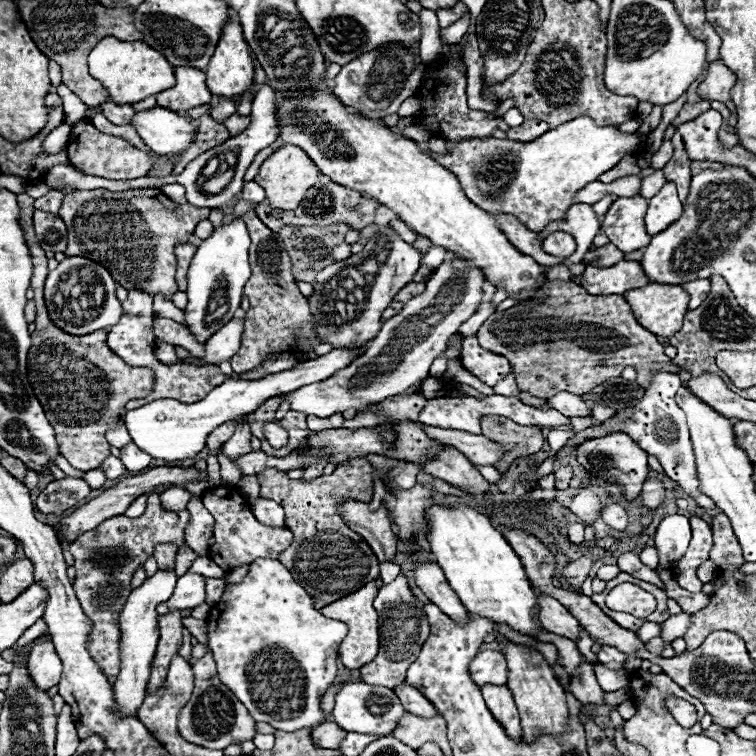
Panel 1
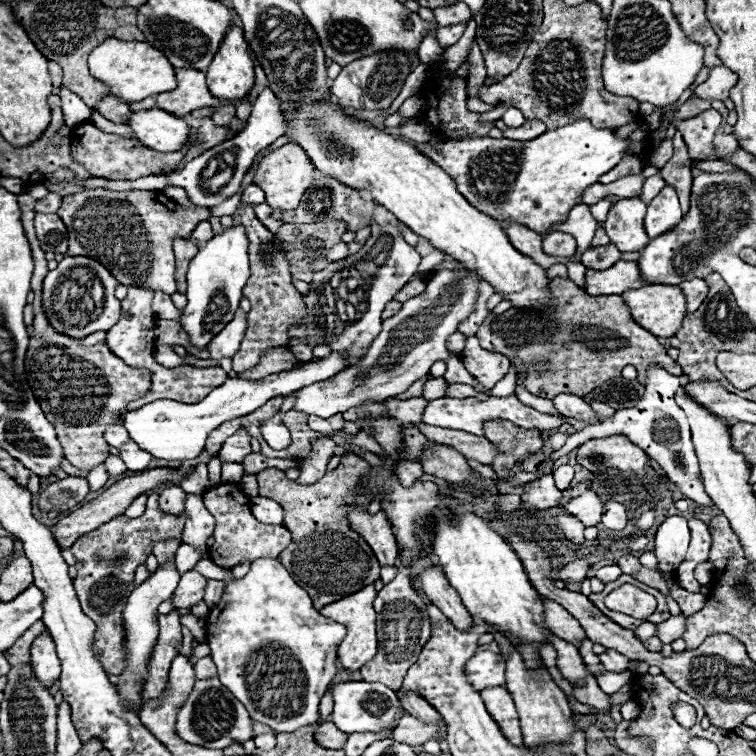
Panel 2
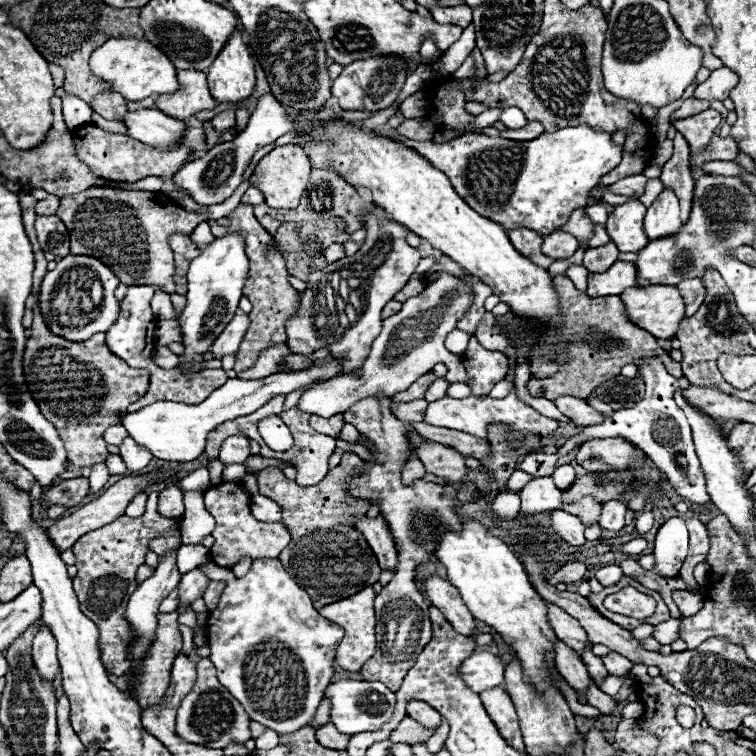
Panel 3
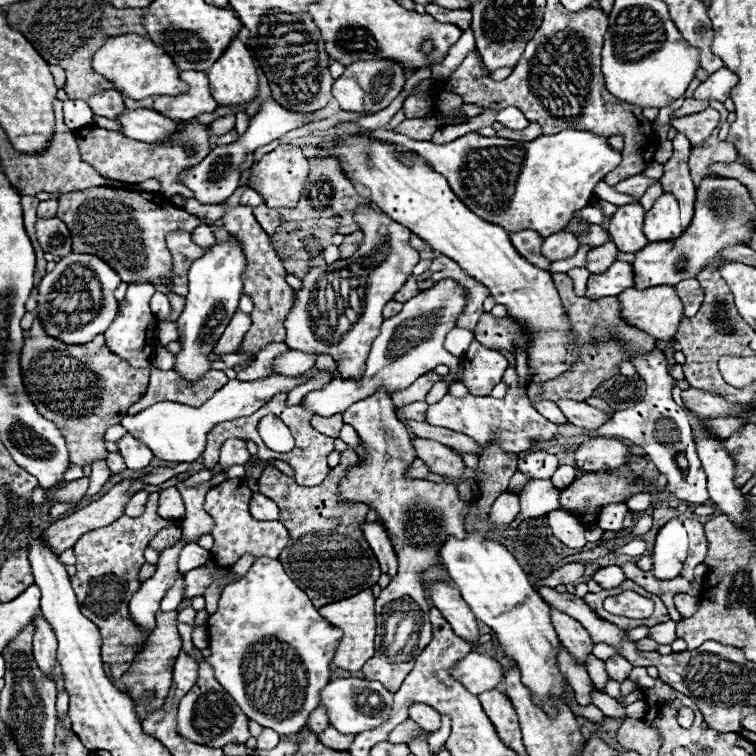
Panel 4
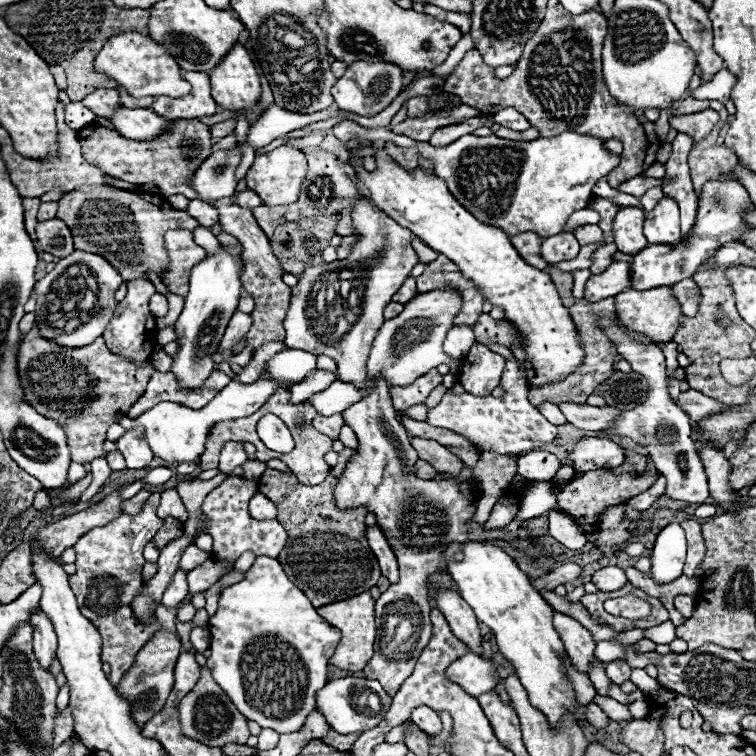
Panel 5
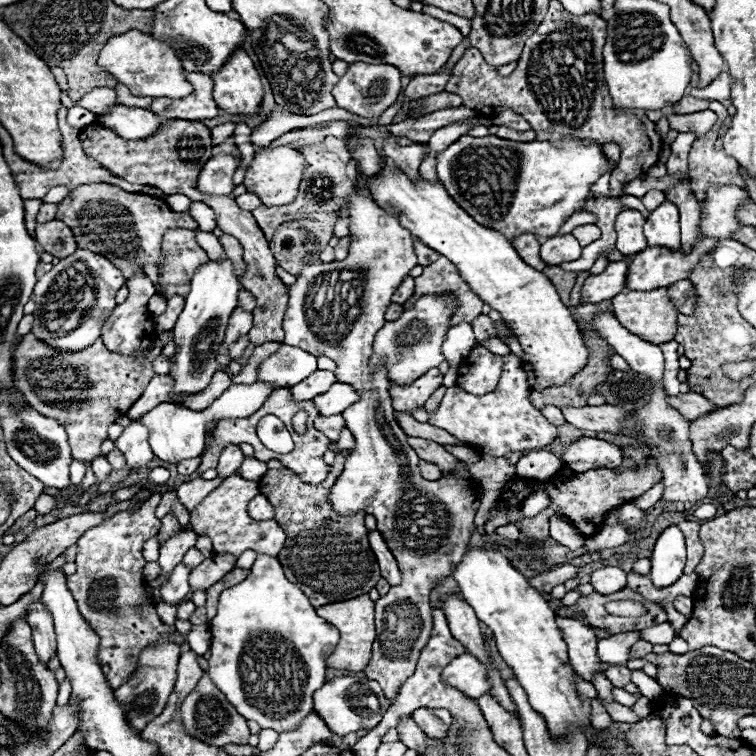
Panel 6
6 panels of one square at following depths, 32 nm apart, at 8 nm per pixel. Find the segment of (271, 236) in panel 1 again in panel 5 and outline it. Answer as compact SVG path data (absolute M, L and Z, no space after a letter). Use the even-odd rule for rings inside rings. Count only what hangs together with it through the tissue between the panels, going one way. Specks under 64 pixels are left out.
M222 198L212 202L212 206L216 206L220 210L220 224L222 230L226 230L228 234L232 234L234 238L238 238L238 242L242 244L242 258L244 258L244 272L242 272L242 286L244 290L254 298L256 308L252 312L252 328L246 334L246 348L260 348L266 342L282 342L284 340L284 316L288 312L290 306L290 286L284 284L282 280L282 266L278 262L278 258L274 256L272 248L270 248L270 240L264 234L264 230L260 230L258 222L252 216L252 210L244 210L236 204L230 202L230 198Z

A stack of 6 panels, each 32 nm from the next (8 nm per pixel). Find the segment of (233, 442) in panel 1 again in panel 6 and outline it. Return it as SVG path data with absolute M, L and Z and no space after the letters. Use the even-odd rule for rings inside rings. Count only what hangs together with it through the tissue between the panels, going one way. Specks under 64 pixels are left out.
M230 444L228 448L224 448L224 452L220 454L220 462L218 462L218 476L222 476L222 478L228 478L228 476L232 476L240 466L242 466L242 462L244 462L244 454L242 454L242 450L240 450L240 446L238 444Z

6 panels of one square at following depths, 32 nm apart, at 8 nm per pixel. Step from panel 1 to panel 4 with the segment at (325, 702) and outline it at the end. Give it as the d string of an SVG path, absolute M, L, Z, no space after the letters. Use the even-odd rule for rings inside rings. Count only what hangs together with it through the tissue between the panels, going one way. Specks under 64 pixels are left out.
M318 706L318 708L312 712L312 716L310 716L306 728L310 728L312 732L318 734L318 732L322 732L326 726L328 726L328 714L326 714L326 708L324 708L324 706Z

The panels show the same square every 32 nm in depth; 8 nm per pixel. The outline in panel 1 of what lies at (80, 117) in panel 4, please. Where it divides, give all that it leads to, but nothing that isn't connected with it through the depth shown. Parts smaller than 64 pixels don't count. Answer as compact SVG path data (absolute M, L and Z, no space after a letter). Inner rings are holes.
M60 82L56 86L56 92L60 94L60 98L64 100L64 114L66 114L66 122L74 124L80 118L86 118L86 106L80 102L78 96L74 96L68 86L64 86L64 82Z

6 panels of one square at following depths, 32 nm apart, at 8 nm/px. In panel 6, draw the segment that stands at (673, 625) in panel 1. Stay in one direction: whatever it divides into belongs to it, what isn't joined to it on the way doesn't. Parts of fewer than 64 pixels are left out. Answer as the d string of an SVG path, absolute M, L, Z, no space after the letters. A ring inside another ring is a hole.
M664 622L664 624L658 624L658 626L650 626L650 628L644 628L642 630L642 640L648 640L652 644L668 644L676 638L674 634L674 628L670 622Z

